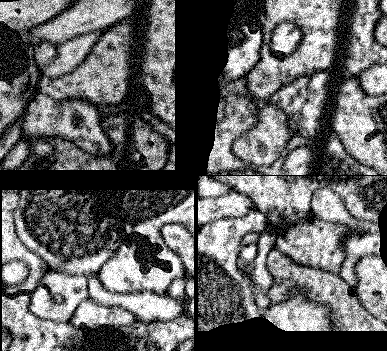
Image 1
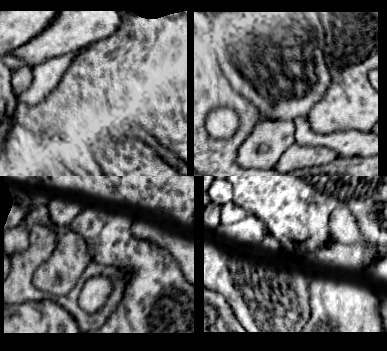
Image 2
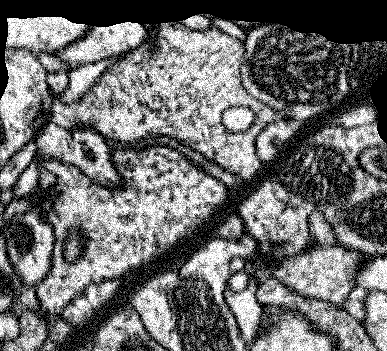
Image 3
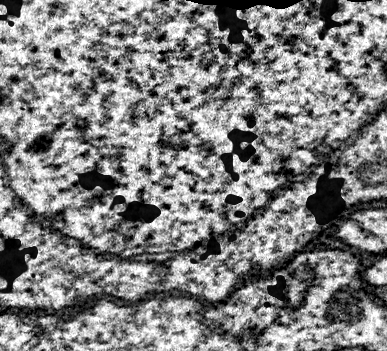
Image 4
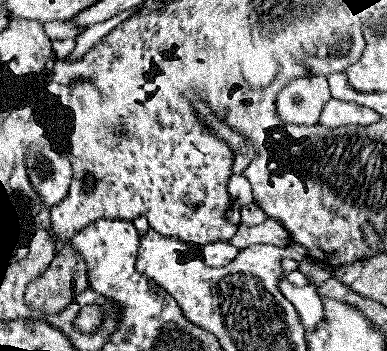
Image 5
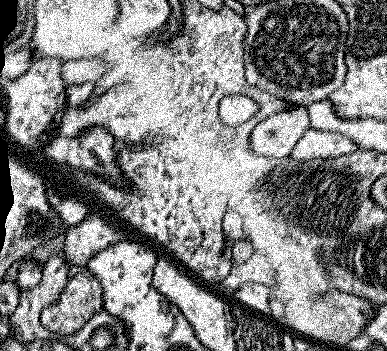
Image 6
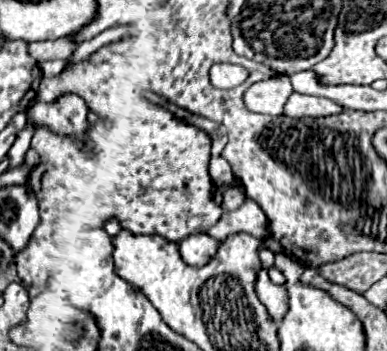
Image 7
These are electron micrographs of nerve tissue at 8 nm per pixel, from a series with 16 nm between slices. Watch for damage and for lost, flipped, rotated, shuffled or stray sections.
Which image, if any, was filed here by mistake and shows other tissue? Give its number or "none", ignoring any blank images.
4

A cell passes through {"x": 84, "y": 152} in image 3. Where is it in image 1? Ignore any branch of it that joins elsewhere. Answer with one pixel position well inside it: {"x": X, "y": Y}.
{"x": 79, "y": 122}

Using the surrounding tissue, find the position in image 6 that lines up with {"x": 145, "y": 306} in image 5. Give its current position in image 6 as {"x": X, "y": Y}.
{"x": 156, "y": 324}

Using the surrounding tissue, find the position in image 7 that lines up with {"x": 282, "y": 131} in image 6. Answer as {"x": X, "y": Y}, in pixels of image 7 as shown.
{"x": 270, "y": 94}

